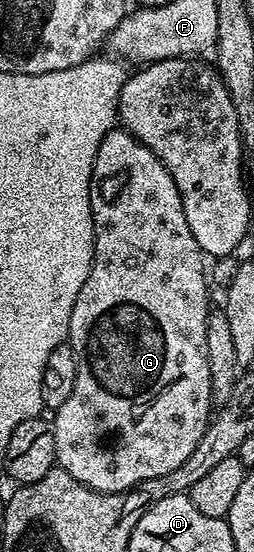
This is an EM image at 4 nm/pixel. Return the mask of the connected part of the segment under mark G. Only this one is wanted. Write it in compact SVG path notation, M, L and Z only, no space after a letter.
M113 130L102 138L102 146L98 146L98 154L92 167L92 185L90 186L90 206L94 222L94 258L90 266L90 274L86 282L82 282L82 290L78 290L78 298L74 302L74 310L70 314L67 343L72 345L76 356L76 377L74 391L70 398L55 409L50 423L54 430L56 443L56 462L78 482L82 482L93 492L111 494L127 492L137 486L147 485L149 480L162 474L170 474L170 470L178 470L190 454L194 454L194 446L202 442L202 434L206 430L210 417L214 412L212 391L210 390L210 366L206 358L206 318L210 311L208 305L208 288L210 280L206 275L206 257L201 252L198 242L194 242L194 234L190 230L190 222L186 222L186 210L182 210L182 198L178 194L178 186L174 186L174 178L166 170L166 166L142 142L123 130Z

